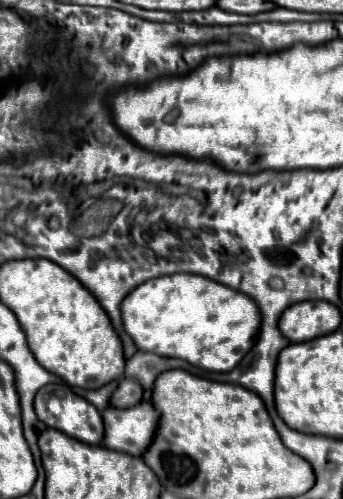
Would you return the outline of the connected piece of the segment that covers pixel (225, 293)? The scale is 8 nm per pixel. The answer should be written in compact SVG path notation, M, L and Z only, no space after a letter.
M169 274L139 284L121 302L121 320L139 350L187 360L209 372L231 372L253 346L261 324L249 296L197 274Z

